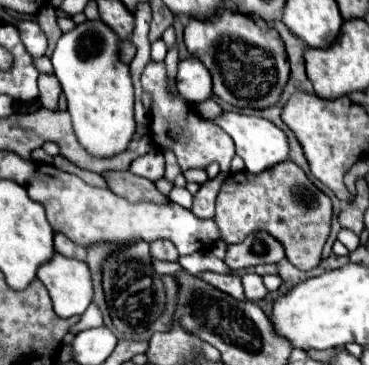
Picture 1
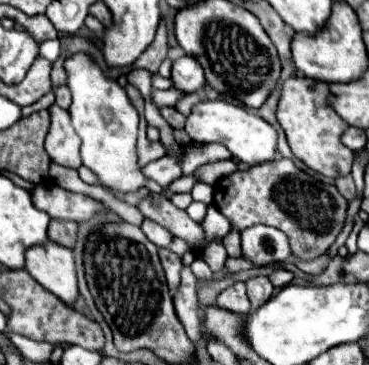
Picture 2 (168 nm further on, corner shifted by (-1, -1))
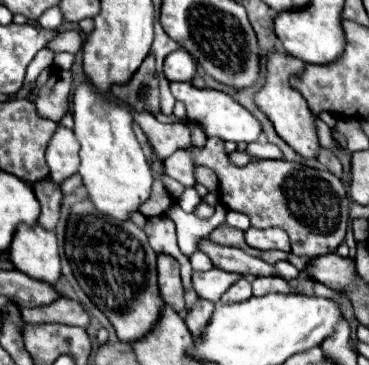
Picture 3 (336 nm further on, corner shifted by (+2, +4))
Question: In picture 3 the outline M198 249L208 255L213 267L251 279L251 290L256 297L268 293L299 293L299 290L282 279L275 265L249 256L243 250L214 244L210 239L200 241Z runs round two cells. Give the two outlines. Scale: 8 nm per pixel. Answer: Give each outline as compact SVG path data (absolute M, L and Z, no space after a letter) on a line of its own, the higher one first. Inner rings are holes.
M204 239L200 241L198 249L208 255L213 267L220 268L224 272L233 272L248 279L281 277L280 271L277 271L275 265L249 256L238 248L220 246L220 244L211 242L210 239Z
M260 277L251 279L251 290L256 297L268 293L299 293L299 290L290 286L282 277Z

